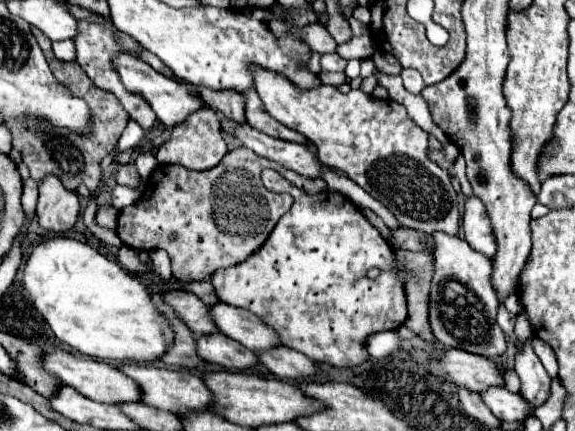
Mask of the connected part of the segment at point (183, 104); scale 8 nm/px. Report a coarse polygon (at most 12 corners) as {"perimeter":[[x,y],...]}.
{"perimeter":[[125,54],[111,62],[127,92],[175,126],[203,106],[185,84]]}

